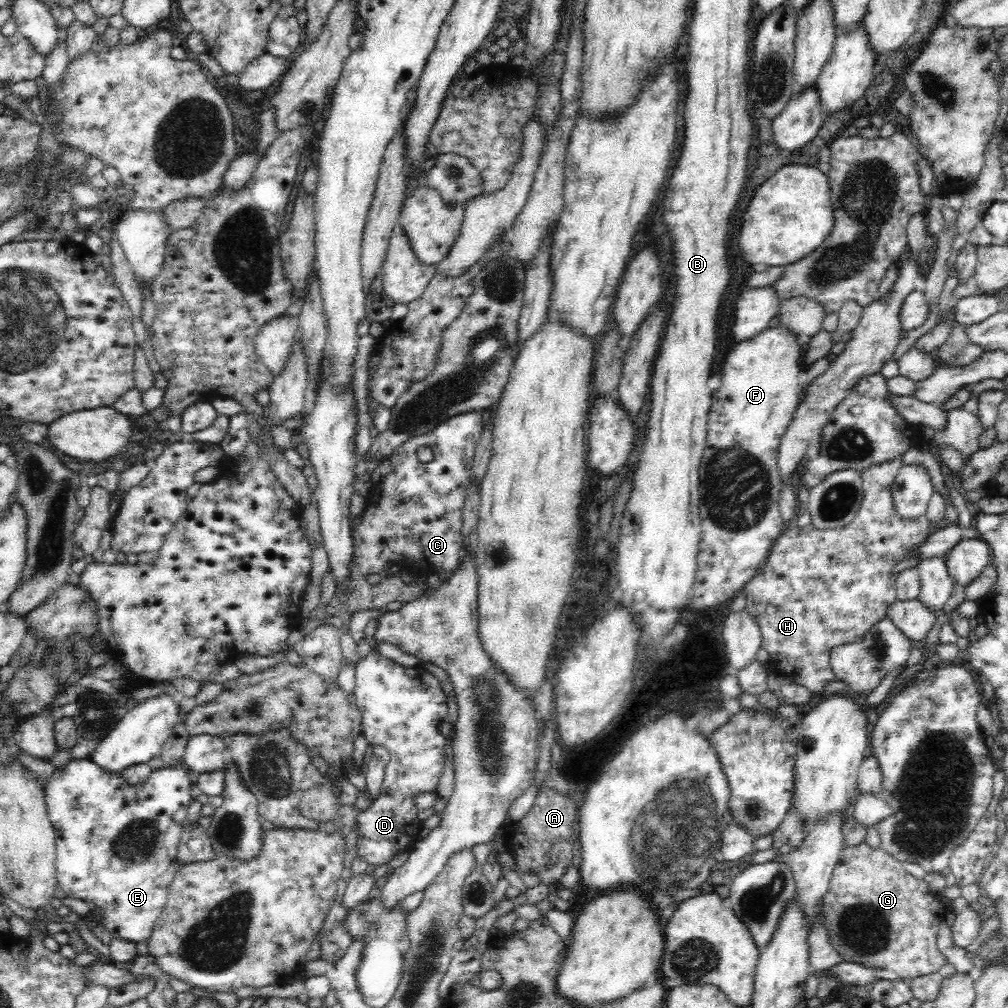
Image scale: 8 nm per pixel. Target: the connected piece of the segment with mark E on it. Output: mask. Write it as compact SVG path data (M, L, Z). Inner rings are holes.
M91 758L71 759L68 763L56 768L54 774L51 774L50 780L44 784L48 818L51 820L57 835L54 862L56 887L72 898L80 898L88 904L93 903L94 908L92 911L97 911L100 916L98 924L104 926L113 938L120 938L133 943L148 940L156 926L158 917L165 909L169 884L180 868L177 859L177 848L185 827L183 824L187 817L189 805L193 802L193 798L190 796L190 786L192 786L192 782L188 777L188 768L184 764L180 767L164 766L156 769L150 773L150 776L142 784L130 785L119 773L104 770L101 766L92 762Z

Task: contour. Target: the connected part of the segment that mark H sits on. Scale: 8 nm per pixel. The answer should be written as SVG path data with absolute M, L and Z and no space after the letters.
M894 456L886 462L874 464L865 468L861 472L861 479L863 480L864 500L862 506L858 511L857 517L852 521L850 526L842 528L842 530L815 530L812 526L804 526L804 528L798 528L793 522L788 524L786 530L782 532L781 536L776 540L770 554L760 568L758 575L750 579L743 588L743 593L746 598L746 611L750 614L750 617L754 618L762 635L761 647L770 654L770 661L774 662L776 671L780 674L786 674L788 678L798 684L806 687L812 693L822 693L825 685L835 680L829 664L829 652L834 646L840 646L844 642L858 642L866 630L870 628L875 622L880 622L886 617L887 609L897 602L896 597L896 585L895 576L892 575L892 569L903 559L908 559L911 556L912 550L918 549L919 544L926 541L930 534L931 524L928 523L926 515L915 518L913 521L900 521L894 513L894 505L892 505L892 497L890 492L890 486L895 478L896 472L900 470L902 465L902 456Z

